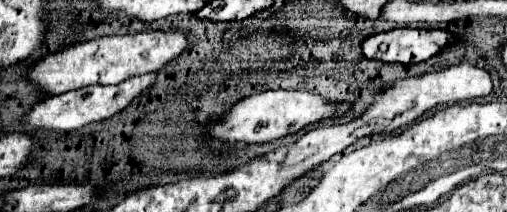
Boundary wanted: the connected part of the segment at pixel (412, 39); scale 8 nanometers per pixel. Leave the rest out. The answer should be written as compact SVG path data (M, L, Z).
M396 28L368 36L362 42L362 56L382 62L422 62L436 54L442 44L450 40L450 32L444 30L412 30Z

